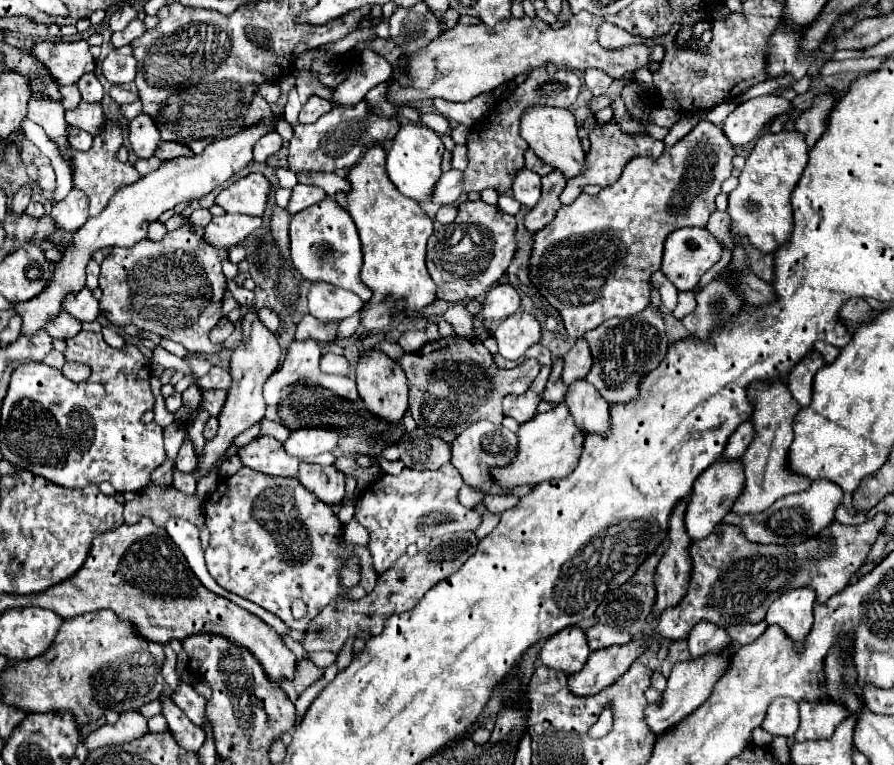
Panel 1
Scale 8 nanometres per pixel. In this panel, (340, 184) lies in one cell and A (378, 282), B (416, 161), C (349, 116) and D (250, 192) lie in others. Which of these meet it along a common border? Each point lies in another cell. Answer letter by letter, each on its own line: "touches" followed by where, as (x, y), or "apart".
A: touches (345, 192)
B: apart
C: touches (315, 171)
D: apart

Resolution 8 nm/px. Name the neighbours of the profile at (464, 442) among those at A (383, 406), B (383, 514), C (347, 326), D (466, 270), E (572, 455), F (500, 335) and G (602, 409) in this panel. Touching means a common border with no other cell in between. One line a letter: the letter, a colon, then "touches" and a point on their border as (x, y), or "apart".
A: apart
B: touches (457, 470)
C: apart
D: apart
E: touches (503, 465)
F: apart
G: apart

